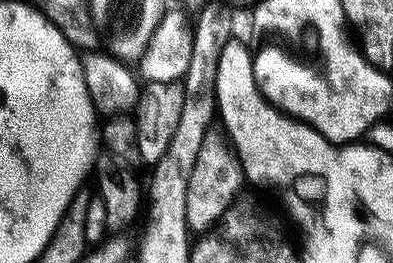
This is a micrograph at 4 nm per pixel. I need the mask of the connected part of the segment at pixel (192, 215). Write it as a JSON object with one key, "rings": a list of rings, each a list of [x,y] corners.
{"rings":[[[209,132],[206,134],[190,178],[187,181],[186,192],[186,220],[191,233],[211,231],[221,217],[237,201],[242,182],[244,183],[243,169],[235,157],[229,143],[221,133]]]}

